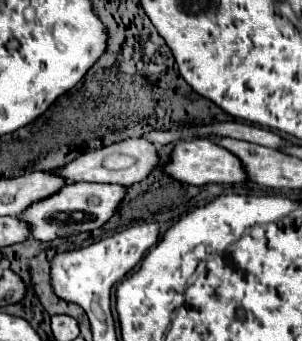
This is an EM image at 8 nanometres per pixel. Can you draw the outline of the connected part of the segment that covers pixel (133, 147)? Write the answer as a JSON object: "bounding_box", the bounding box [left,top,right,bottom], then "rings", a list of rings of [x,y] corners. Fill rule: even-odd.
{"bounding_box":[54,139,160,185],"rings":[[[126,139],[122,143],[114,143],[110,147],[102,147],[96,151],[82,153],[72,163],[54,169],[54,175],[60,175],[66,183],[118,183],[118,185],[132,185],[142,181],[150,171],[154,171],[160,165],[158,159],[158,147],[146,139]]]}

